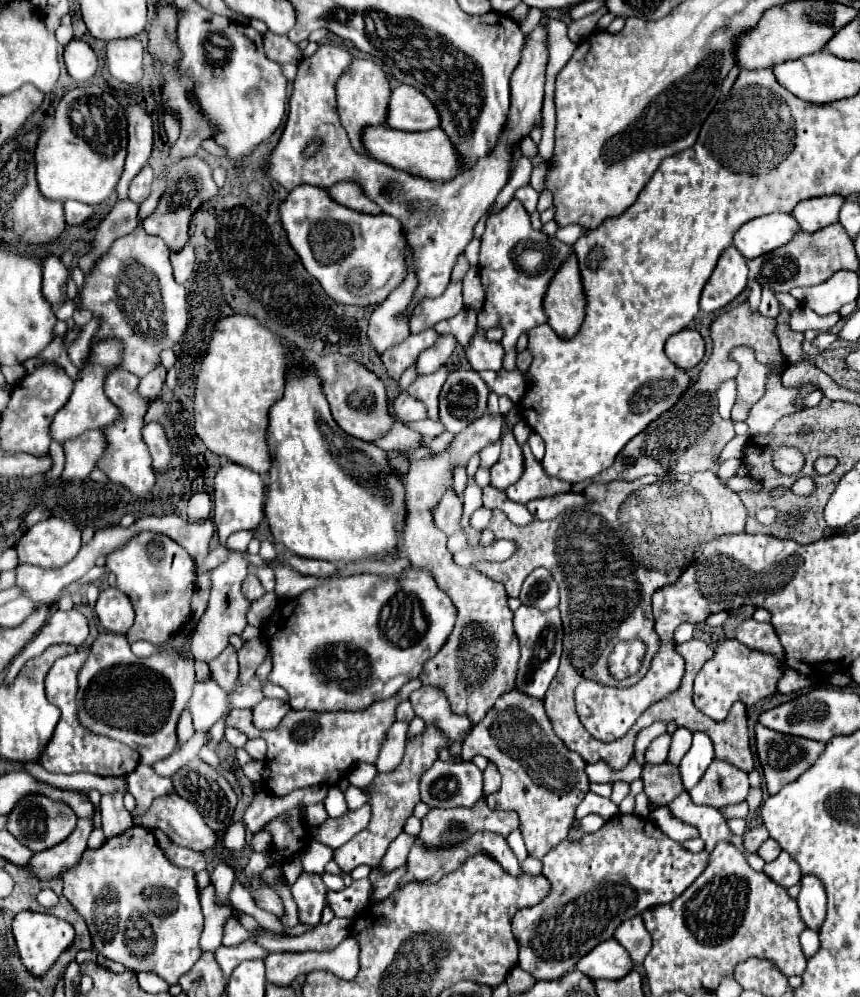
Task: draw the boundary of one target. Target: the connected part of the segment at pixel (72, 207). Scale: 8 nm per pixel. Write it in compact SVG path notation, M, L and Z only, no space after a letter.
M67 200L65 202L65 222L69 226L81 226L85 224L93 214L93 208L75 200Z

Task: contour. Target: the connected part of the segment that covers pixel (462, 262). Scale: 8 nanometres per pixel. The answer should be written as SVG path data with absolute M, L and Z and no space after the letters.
M461 254L461 258L457 260L457 264L455 264L455 268L453 268L453 274L451 274L451 282L461 282L461 280L465 278L467 270L469 270L469 262L467 262L467 260L463 258L463 254Z

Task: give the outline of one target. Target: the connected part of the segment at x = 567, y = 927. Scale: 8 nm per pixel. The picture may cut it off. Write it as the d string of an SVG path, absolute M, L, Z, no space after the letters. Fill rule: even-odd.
M617 814L599 832L585 836L579 842L561 842L549 854L543 856L543 876L551 882L551 894L545 902L523 908L511 918L513 936L519 944L519 966L535 980L555 980L571 972L581 956L603 940L613 938L613 930L627 918L641 914L657 904L667 904L689 888L697 876L707 868L709 854L691 854L679 846L679 842L667 838L649 818L635 814Z

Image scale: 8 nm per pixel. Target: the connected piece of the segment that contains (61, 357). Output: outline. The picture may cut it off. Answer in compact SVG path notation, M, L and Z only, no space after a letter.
M62 337L54 338L38 357L45 358L48 362L54 361L61 364L67 375L76 382L79 371L71 364Z

